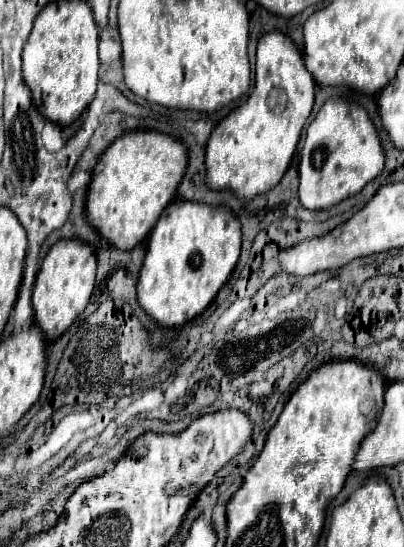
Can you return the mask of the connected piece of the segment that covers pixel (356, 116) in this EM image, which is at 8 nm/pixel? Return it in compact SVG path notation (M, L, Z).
M328 99L306 129L306 141L298 167L300 203L306 209L328 209L332 205L338 205L340 201L360 193L368 181L372 181L382 173L382 169L384 169L384 151L366 109L360 105L350 105L344 99Z

